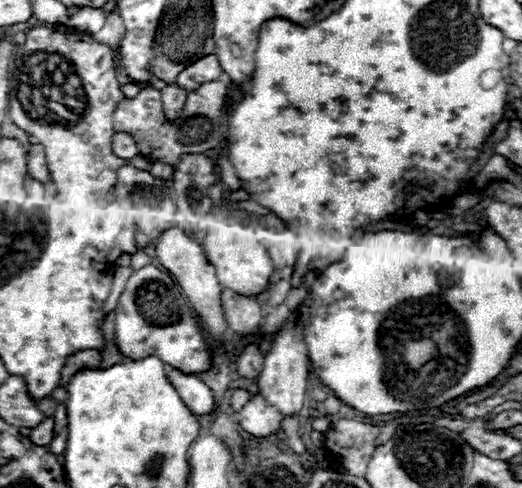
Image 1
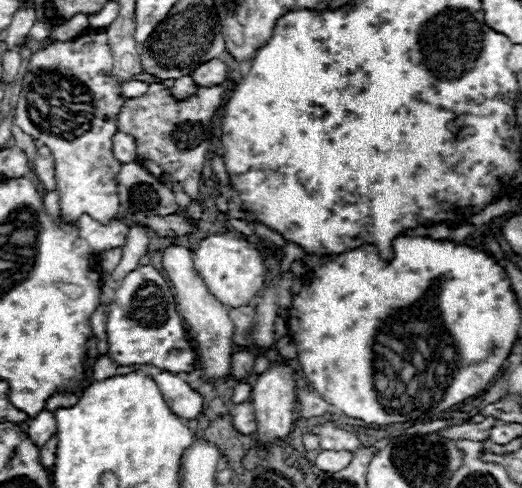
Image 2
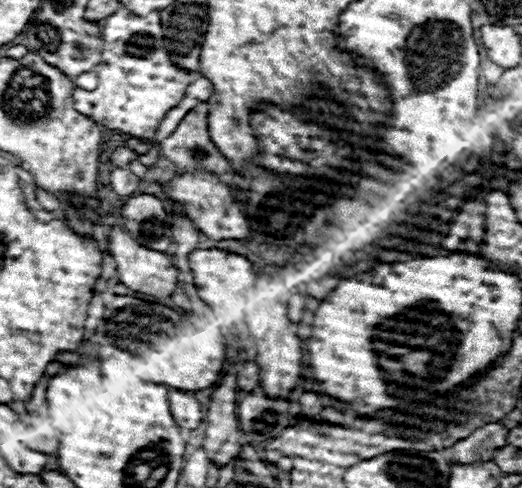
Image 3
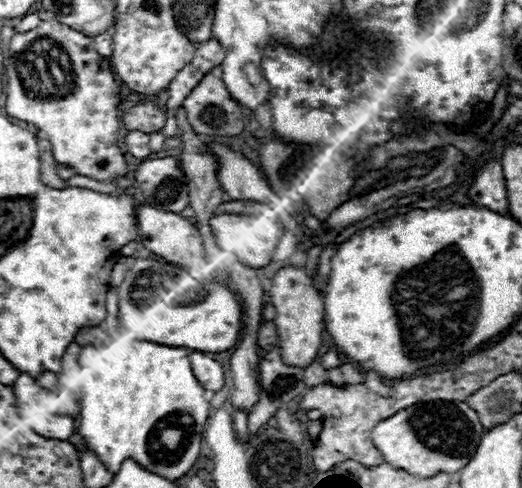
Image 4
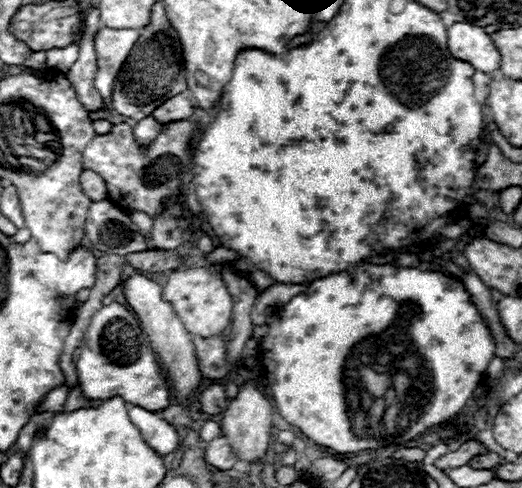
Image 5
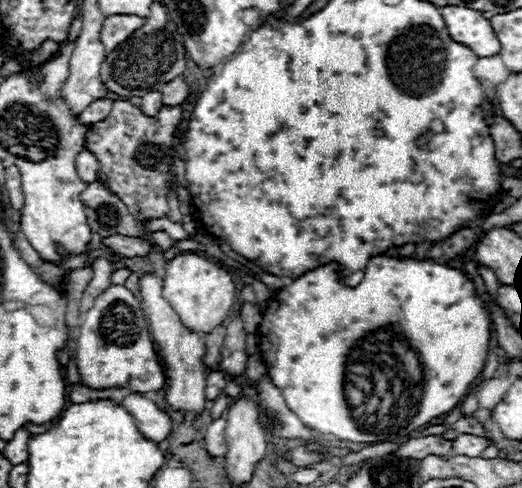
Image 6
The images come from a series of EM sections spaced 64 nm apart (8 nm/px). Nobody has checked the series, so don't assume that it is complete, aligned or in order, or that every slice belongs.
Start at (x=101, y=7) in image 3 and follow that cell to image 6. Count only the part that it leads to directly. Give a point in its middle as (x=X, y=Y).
(x=36, y=12)

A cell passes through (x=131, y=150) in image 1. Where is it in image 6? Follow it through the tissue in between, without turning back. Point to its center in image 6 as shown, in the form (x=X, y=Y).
(x=87, y=164)

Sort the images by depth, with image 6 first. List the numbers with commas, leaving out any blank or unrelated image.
6, 2, 5, 1, 4, 3

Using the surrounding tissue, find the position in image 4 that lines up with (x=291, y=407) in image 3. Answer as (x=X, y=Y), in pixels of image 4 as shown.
(x=314, y=362)

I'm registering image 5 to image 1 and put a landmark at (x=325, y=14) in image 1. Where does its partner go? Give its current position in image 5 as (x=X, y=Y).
(x=294, y=49)

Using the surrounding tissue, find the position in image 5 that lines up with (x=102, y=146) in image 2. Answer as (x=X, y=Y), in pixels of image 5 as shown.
(x=68, y=185)

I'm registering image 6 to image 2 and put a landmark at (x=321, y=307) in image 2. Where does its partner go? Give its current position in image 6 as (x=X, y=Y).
(x=292, y=323)

